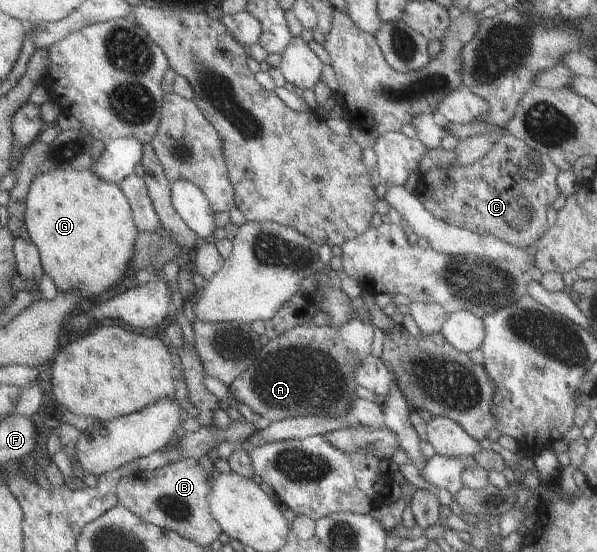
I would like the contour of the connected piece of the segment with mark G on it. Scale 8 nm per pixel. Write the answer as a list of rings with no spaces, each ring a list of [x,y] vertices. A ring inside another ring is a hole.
[[[55,168],[35,179],[27,199],[26,217],[32,241],[41,249],[44,269],[61,292],[79,290],[86,299],[95,298],[116,287],[126,277],[136,255],[140,231],[131,201],[121,184],[102,179],[91,168]]]

